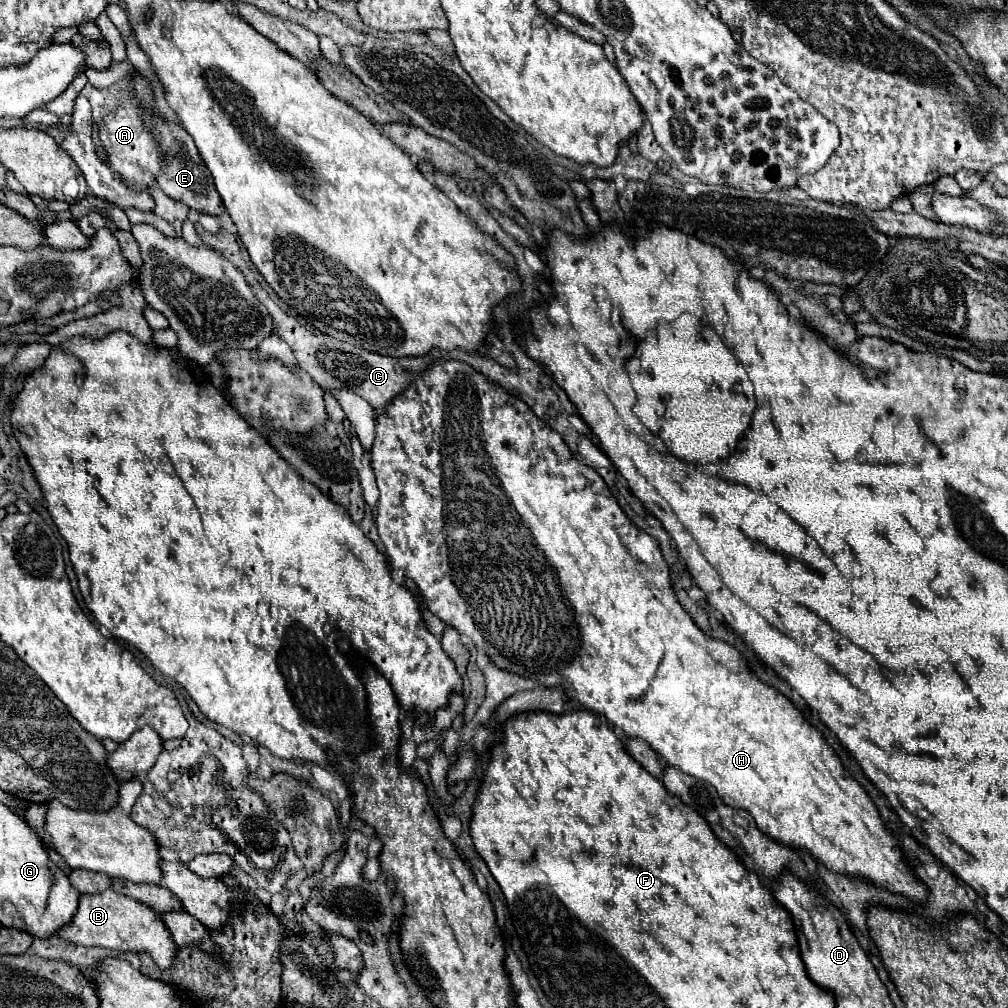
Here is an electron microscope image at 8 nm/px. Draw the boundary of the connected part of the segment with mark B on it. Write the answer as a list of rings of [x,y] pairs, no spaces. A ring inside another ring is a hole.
[[[104,890],[100,894],[82,894],[76,914],[68,924],[60,928],[60,932],[56,932],[56,936],[74,944],[102,946],[118,952],[148,952],[154,958],[156,966],[162,970],[170,968],[176,958],[176,944],[164,928],[160,916],[152,912],[152,908],[144,908],[144,904],[116,894],[114,890]]]

